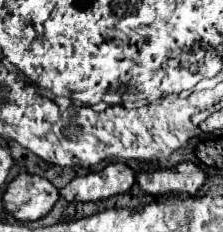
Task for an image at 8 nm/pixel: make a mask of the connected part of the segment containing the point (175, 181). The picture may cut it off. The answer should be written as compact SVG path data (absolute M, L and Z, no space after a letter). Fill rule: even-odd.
M181 162L167 170L139 172L135 176L135 182L147 194L169 194L169 192L195 194L203 186L205 180L207 180L207 174L191 162Z

